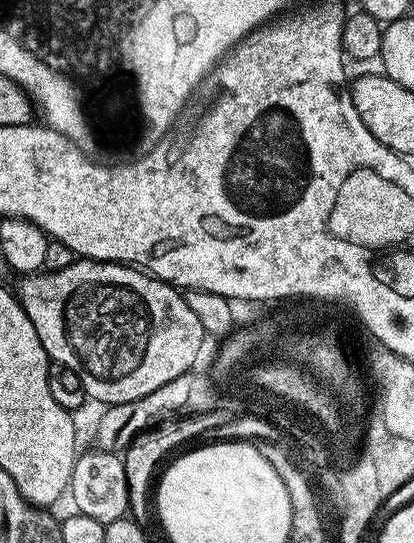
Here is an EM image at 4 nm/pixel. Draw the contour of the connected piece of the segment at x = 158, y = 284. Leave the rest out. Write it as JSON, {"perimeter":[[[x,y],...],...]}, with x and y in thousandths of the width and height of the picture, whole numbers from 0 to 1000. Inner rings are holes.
{"perimeter":[[[174,477],[174,483],[167,488],[162,484],[147,486],[143,494],[128,495],[123,499],[99,499],[94,503],[72,503],[46,512],[48,532],[43,530],[43,552],[48,564],[63,573],[63,580],[72,587],[72,595],[82,595],[82,610],[92,610],[92,624],[101,632],[101,639],[116,648],[118,659],[126,665],[138,665],[150,669],[159,676],[169,676],[181,683],[181,687],[193,689],[198,698],[198,713],[203,715],[205,726],[225,738],[244,738],[251,748],[266,746],[292,746],[295,742],[314,742],[316,738],[331,738],[343,735],[343,727],[362,727],[362,720],[382,720],[382,713],[391,713],[401,705],[411,705],[411,698],[430,698],[430,691],[454,685],[461,676],[461,670],[469,667],[469,661],[478,656],[478,643],[488,639],[490,624],[498,619],[495,610],[488,602],[488,595],[478,591],[478,582],[469,580],[469,575],[461,573],[459,565],[447,558],[442,545],[408,519],[386,517],[379,510],[367,508],[365,503],[336,494],[304,488],[297,484],[283,484],[275,481],[217,481],[210,477]]]}

